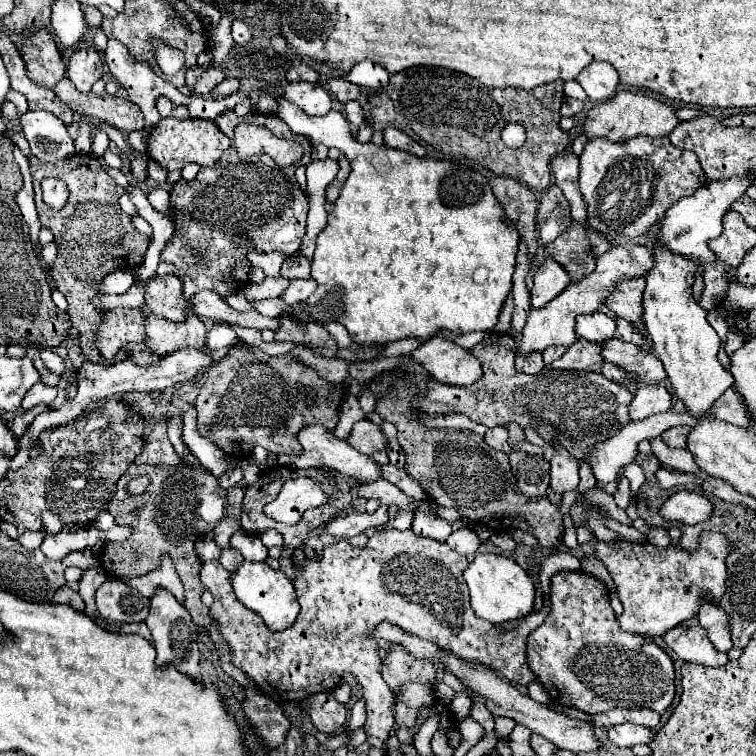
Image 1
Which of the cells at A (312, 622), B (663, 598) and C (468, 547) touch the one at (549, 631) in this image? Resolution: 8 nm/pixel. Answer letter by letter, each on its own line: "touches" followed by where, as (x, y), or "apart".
A: touches (528, 636)
B: touches (629, 631)
C: apart

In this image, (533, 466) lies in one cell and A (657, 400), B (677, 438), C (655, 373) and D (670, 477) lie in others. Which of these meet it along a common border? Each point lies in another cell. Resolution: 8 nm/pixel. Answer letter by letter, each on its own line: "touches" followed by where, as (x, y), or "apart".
A: apart
B: apart
C: apart
D: apart

